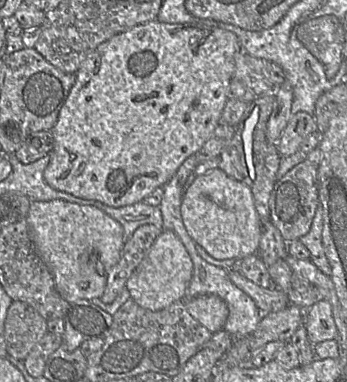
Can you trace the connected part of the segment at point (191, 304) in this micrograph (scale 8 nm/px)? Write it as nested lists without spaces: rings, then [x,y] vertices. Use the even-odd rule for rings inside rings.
[[[202,295],[183,301],[190,315],[210,332],[215,333],[224,328],[229,309],[219,296]]]

